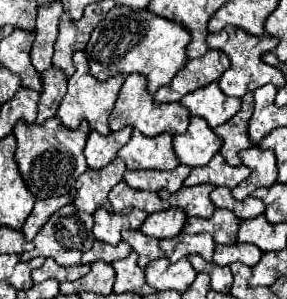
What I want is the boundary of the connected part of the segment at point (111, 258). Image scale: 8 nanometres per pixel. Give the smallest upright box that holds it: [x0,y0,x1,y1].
[81,240,131,264]

